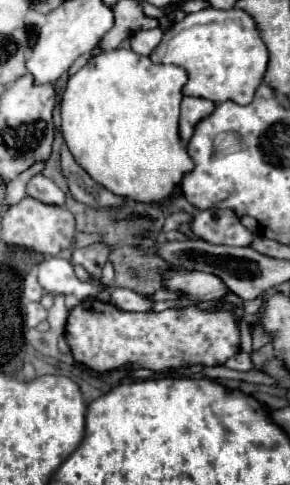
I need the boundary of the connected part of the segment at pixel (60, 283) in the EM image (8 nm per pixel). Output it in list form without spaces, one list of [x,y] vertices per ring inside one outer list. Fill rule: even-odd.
[[[51,257],[37,265],[39,285],[51,295],[69,295],[73,293],[79,301],[95,299],[99,289],[93,281],[81,281],[75,277],[73,265],[67,259]]]

